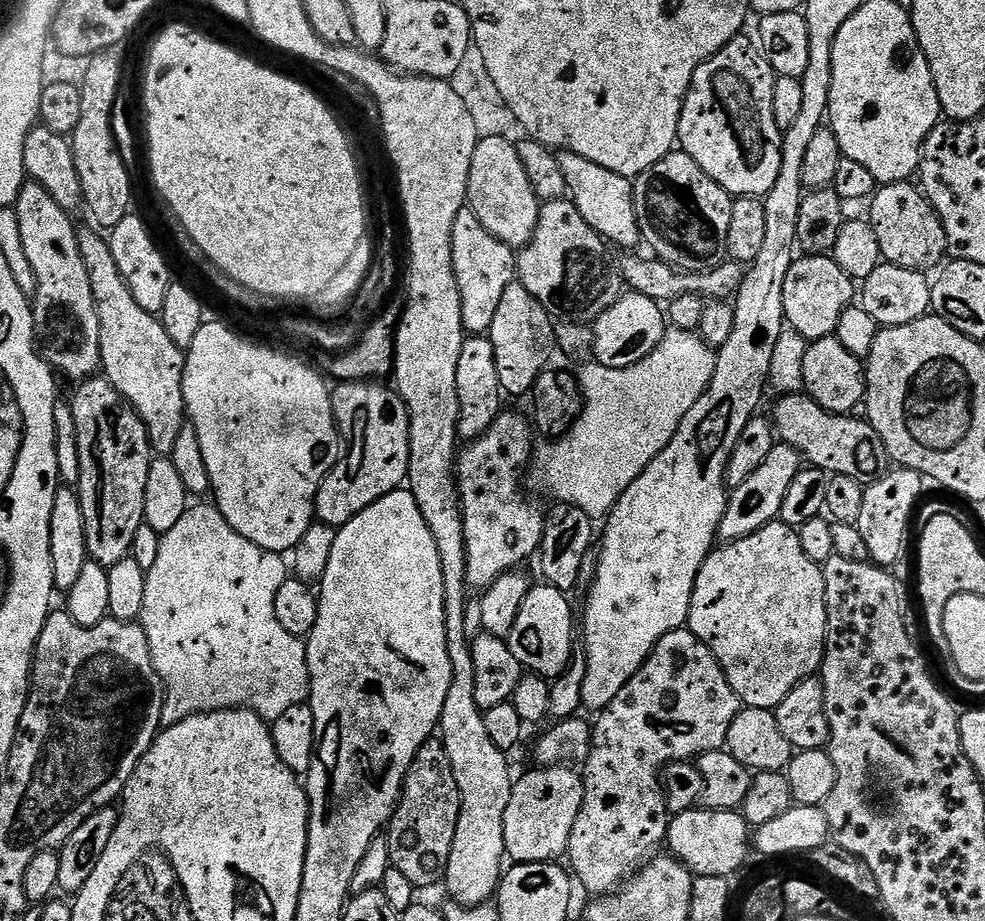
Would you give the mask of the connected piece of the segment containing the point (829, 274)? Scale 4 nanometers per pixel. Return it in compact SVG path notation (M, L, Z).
M801 255L793 260L782 286L782 306L787 327L809 342L833 335L842 314L853 303L852 287L852 277L844 273L842 266L838 266L831 255Z

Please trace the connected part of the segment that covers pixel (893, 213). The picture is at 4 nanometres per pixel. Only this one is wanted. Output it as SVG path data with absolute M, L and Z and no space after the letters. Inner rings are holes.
M905 182L877 187L870 203L870 223L874 234L878 234L880 255L887 263L903 268L929 270L928 268L932 267L935 269L945 259L948 251L946 230L932 204L915 183Z

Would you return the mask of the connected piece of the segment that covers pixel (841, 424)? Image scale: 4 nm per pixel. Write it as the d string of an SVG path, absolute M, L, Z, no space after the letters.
M784 394L779 399L776 409L770 412L774 431L783 443L796 449L811 467L861 482L879 480L889 471L886 446L882 438L878 438L878 430L874 430L867 420L856 420L850 414L827 412L807 394Z

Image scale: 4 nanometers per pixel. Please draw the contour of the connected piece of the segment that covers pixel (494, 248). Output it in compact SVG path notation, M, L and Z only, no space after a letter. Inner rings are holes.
M465 206L454 218L452 231L452 261L454 274L462 302L462 322L465 333L484 334L498 314L498 302L506 286L514 283L518 276L518 256L510 245L494 238L474 214L471 206Z

